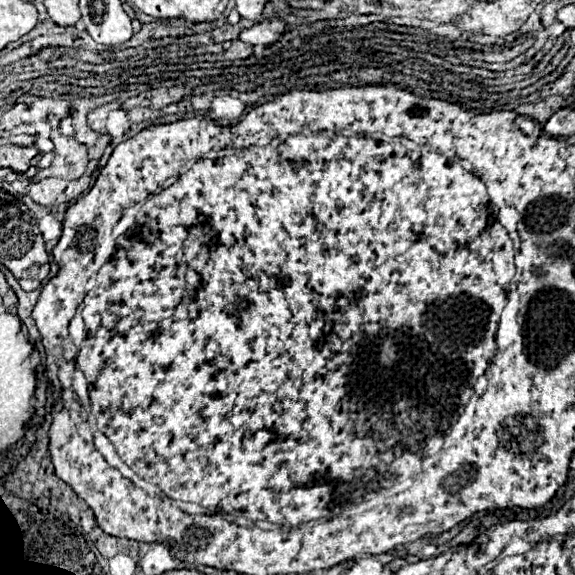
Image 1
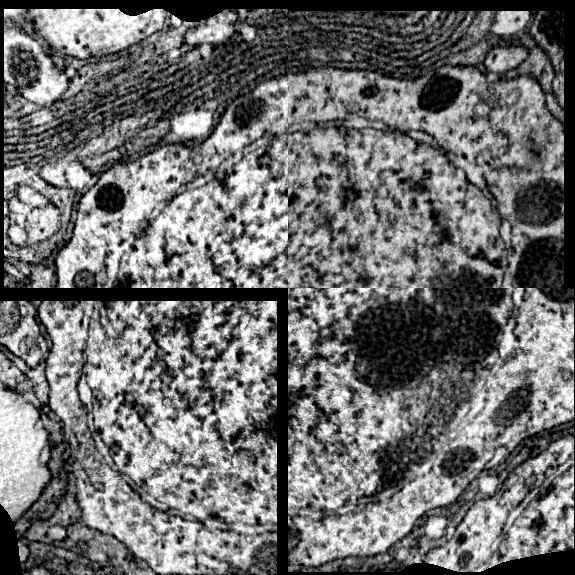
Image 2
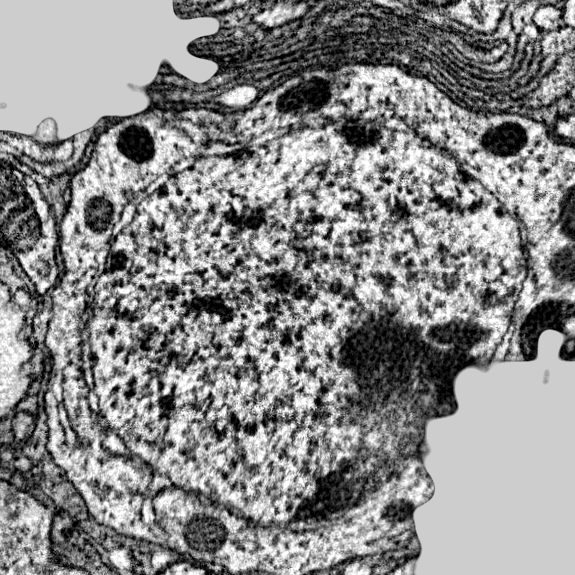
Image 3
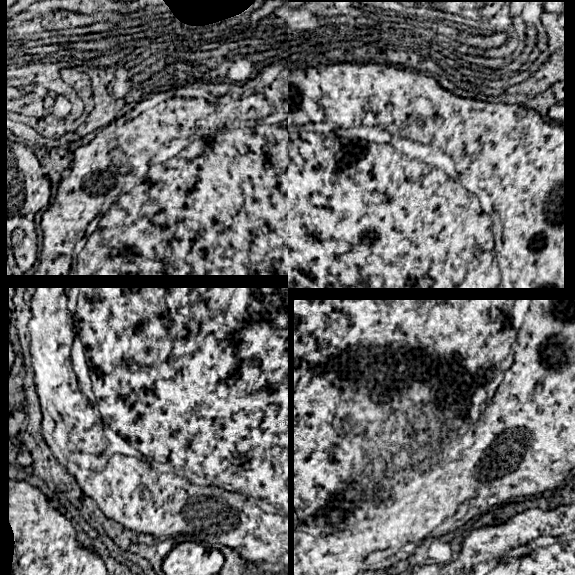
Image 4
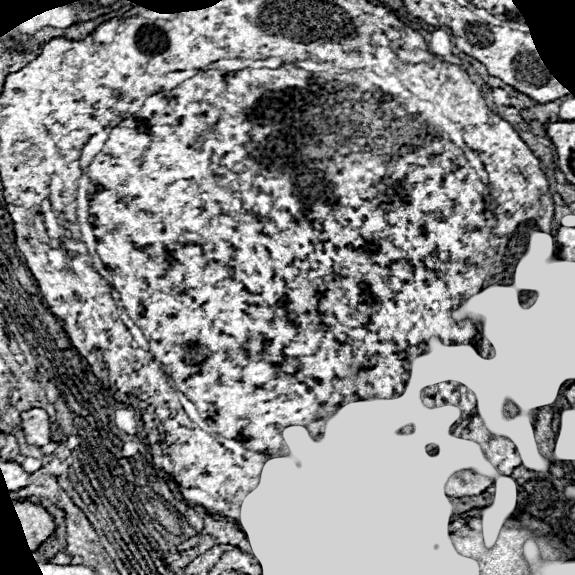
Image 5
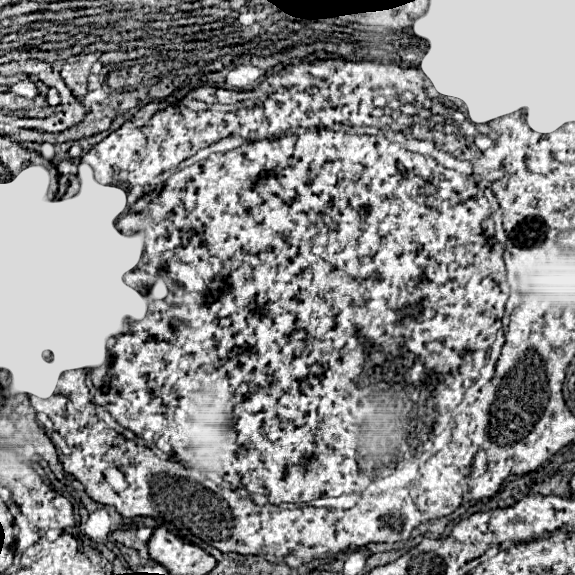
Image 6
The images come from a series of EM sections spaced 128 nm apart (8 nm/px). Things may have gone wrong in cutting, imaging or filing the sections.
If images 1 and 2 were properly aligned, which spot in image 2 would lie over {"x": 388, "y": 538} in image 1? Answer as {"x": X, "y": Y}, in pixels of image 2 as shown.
{"x": 450, "y": 492}

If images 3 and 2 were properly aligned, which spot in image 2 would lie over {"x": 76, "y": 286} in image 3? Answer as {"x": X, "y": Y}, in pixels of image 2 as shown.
{"x": 65, "y": 355}

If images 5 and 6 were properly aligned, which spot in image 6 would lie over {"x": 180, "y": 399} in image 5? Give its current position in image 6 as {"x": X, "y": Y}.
{"x": 238, "y": 140}

